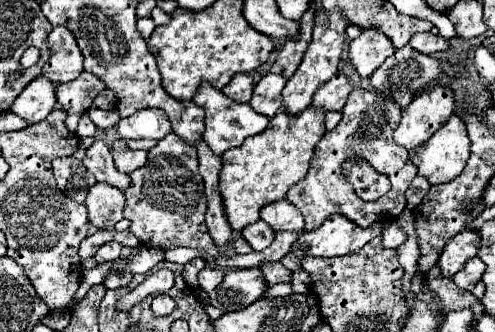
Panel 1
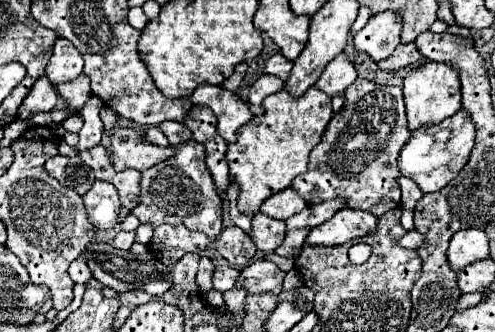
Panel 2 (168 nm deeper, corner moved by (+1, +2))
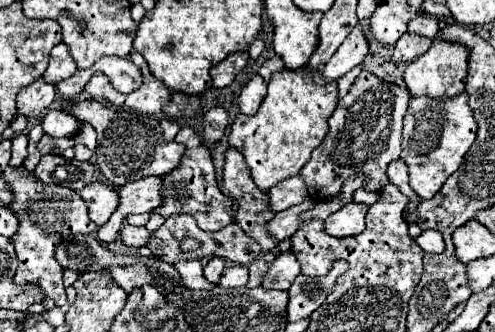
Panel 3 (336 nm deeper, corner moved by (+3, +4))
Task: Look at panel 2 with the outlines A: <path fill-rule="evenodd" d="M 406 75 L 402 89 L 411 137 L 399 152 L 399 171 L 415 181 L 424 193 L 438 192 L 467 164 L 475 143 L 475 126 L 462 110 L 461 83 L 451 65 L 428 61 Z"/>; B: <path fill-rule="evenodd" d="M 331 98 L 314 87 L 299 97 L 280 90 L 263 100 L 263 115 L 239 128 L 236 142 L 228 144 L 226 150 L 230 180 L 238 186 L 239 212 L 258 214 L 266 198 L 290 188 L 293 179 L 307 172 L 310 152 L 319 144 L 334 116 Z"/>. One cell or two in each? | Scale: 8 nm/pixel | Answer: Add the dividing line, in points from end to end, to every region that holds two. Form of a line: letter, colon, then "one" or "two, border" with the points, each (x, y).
A: two, border (461, 110), (459, 109), (437, 123), (419, 127), (411, 133)
B: one

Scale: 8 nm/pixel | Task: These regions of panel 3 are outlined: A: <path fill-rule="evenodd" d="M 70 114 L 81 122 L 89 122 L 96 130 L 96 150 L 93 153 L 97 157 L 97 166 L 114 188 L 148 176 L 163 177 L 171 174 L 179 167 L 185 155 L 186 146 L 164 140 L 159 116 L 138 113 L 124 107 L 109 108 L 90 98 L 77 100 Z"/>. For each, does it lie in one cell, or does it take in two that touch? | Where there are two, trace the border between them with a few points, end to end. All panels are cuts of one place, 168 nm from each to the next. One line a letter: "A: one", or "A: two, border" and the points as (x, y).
A: one

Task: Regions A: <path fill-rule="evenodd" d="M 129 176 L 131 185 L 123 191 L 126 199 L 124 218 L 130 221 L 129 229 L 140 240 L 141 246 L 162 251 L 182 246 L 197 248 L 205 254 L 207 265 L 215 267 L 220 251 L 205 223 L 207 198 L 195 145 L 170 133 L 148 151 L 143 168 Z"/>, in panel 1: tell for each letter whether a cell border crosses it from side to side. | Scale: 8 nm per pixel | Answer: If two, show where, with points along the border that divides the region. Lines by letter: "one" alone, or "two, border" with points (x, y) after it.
A: one

